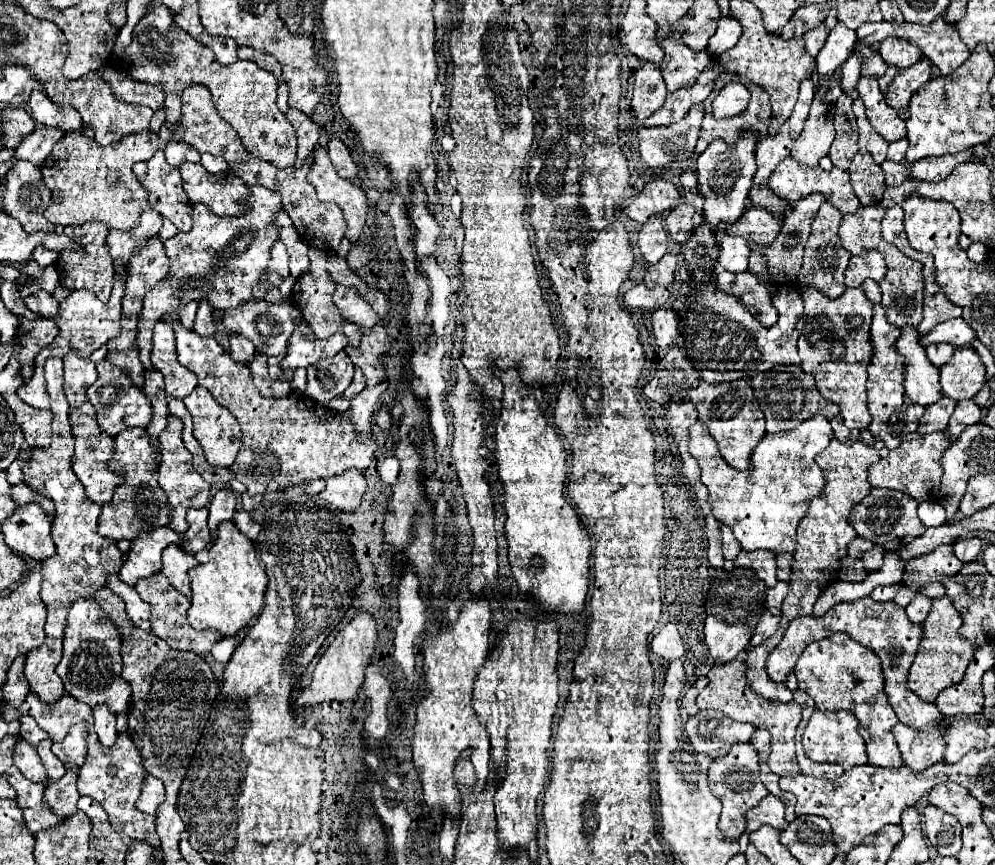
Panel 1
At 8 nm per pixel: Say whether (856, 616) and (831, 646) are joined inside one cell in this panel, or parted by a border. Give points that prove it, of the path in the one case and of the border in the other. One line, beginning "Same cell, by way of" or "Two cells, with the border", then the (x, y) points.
Two cells, with the border (796, 664), (803, 651), (813, 641), (825, 639), (825, 637), (830, 637), (836, 632), (847, 633), (851, 639), (868, 647), (877, 654)

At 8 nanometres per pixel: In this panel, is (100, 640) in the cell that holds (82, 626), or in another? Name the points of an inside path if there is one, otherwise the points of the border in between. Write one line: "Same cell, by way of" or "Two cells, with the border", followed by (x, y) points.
Same cell, by way of (93, 632)

